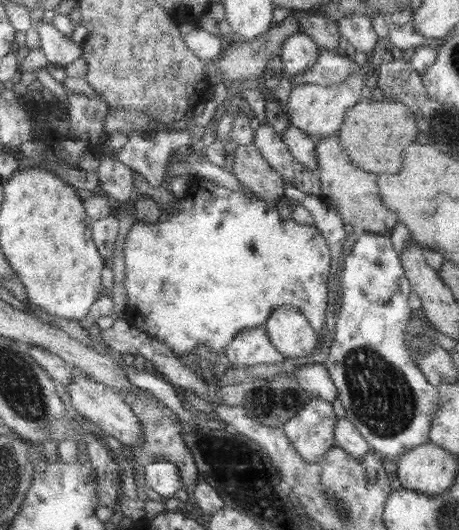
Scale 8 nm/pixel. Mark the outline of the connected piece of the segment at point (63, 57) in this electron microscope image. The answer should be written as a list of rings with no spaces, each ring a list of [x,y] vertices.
[[[42,19],[36,23],[40,37],[40,47],[46,53],[50,63],[66,66],[82,57],[84,50],[69,37],[61,33],[51,21]]]

